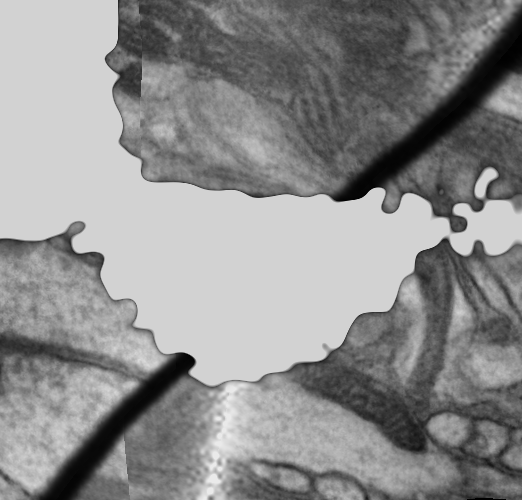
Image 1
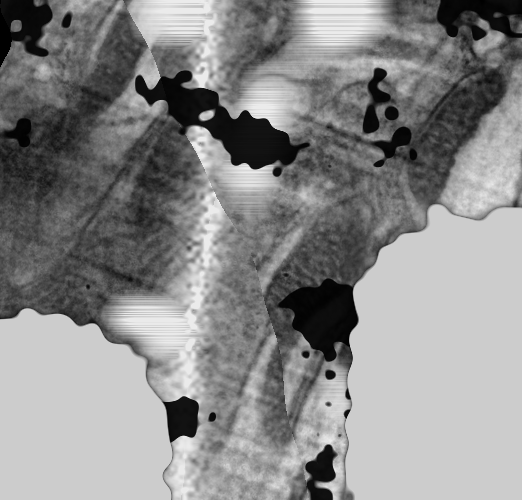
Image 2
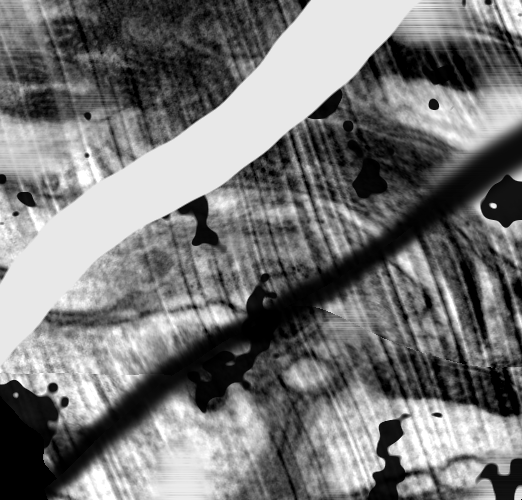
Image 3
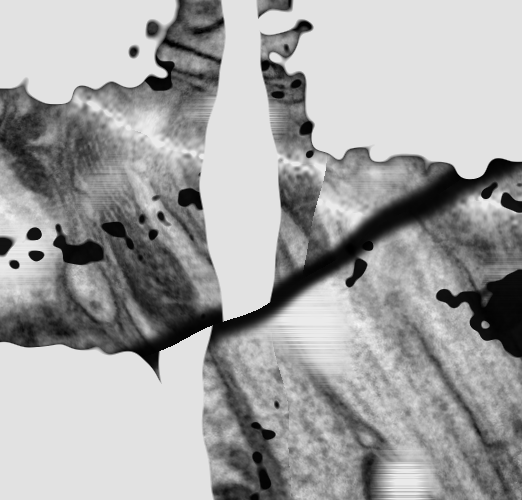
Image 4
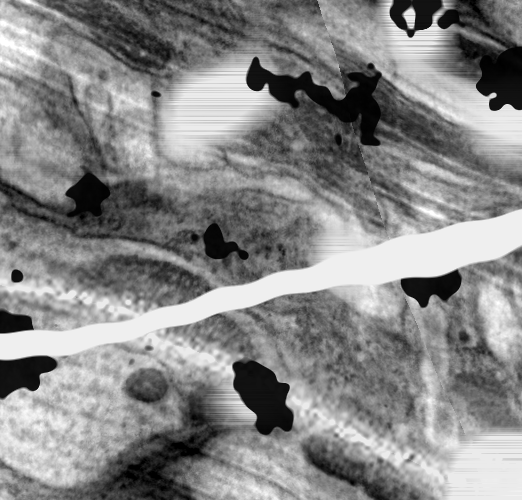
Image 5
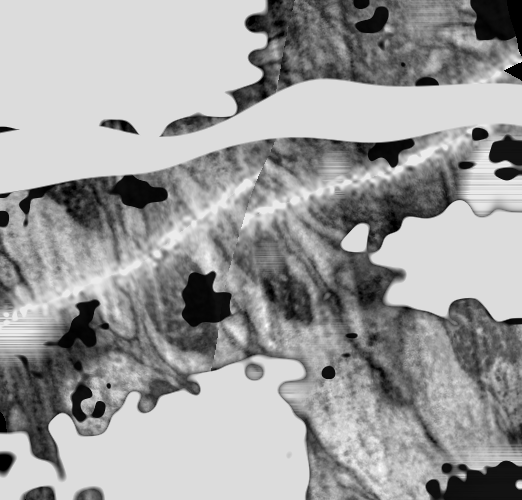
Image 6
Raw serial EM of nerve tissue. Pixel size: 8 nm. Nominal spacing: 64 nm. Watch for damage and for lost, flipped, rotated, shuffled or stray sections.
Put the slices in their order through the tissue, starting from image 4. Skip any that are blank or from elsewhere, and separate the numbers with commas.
4, 6, 1, 3, 2, 5

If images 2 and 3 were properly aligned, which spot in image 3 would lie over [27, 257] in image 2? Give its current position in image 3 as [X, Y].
[152, 21]

